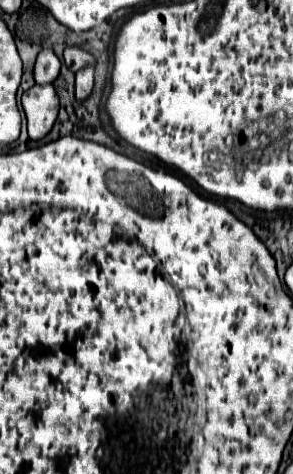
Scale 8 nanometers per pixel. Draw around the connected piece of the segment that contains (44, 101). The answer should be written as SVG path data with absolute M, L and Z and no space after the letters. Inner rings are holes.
M51 84L45 86L33 86L29 88L23 98L23 110L27 118L27 132L31 140L41 140L49 134L57 120L59 112L59 98L55 94L55 88Z

